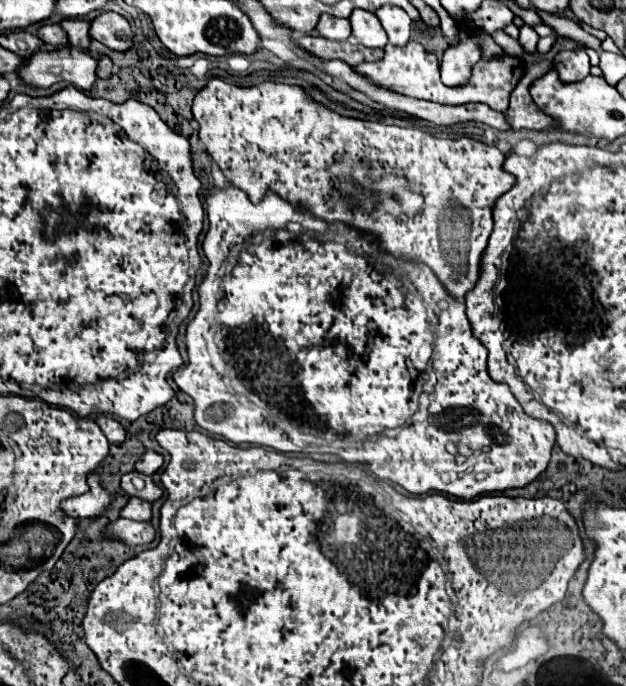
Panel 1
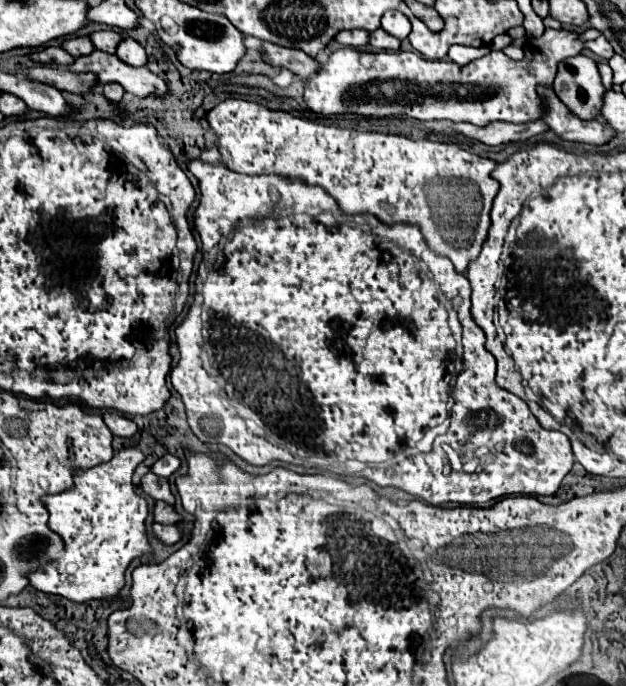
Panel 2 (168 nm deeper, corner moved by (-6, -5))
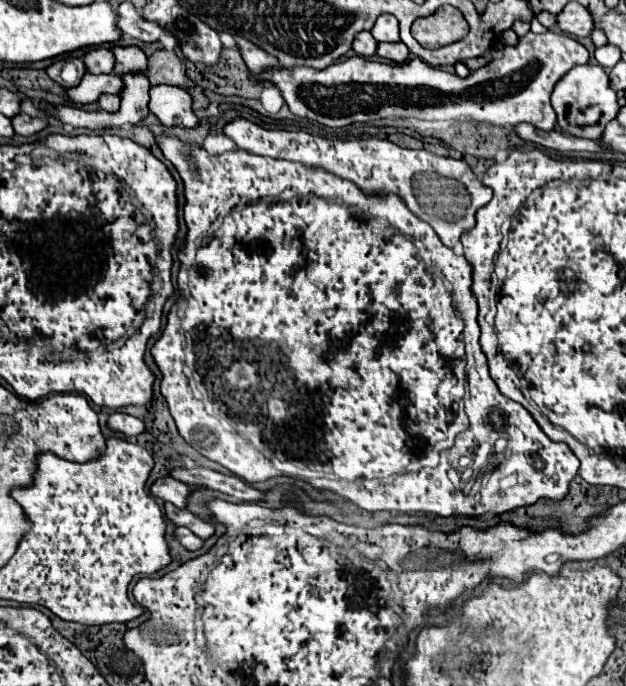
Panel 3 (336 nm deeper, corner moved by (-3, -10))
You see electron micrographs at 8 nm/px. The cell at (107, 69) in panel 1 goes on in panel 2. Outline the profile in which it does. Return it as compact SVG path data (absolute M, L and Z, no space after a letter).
M110 82L110 84L104 84L104 96L110 100L110 102L120 102L122 100L122 96L124 96L124 90L122 90L122 86L120 84L116 84L116 82Z

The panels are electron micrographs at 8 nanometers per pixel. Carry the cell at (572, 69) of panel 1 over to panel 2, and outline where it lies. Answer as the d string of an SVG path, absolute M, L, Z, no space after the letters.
M584 54L560 62L554 94L572 114L578 114L578 118L594 120L602 108L602 94L606 94L598 64Z

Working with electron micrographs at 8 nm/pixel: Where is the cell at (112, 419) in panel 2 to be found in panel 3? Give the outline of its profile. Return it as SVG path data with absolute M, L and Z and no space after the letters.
M113 413L113 415L109 415L107 425L109 425L111 431L119 431L119 433L123 433L125 437L139 435L139 433L145 429L145 425L143 425L141 419L131 417L131 415L125 415L125 413Z

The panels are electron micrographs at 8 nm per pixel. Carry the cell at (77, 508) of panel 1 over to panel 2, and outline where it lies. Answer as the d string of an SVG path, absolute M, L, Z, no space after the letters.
M124 448L106 464L74 472L74 486L70 490L42 498L50 514L48 526L62 538L66 556L26 574L32 588L68 598L76 604L118 598L120 588L126 584L124 572L130 562L152 554L144 524L148 518L148 502L144 496L138 496L132 486L132 474L144 458L142 450Z

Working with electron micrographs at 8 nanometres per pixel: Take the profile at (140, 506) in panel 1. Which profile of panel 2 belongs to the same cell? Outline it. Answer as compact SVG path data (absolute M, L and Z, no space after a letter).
M156 502L154 520L160 524L178 524L178 522L182 522L182 516L174 510L174 506L170 506L166 502Z

